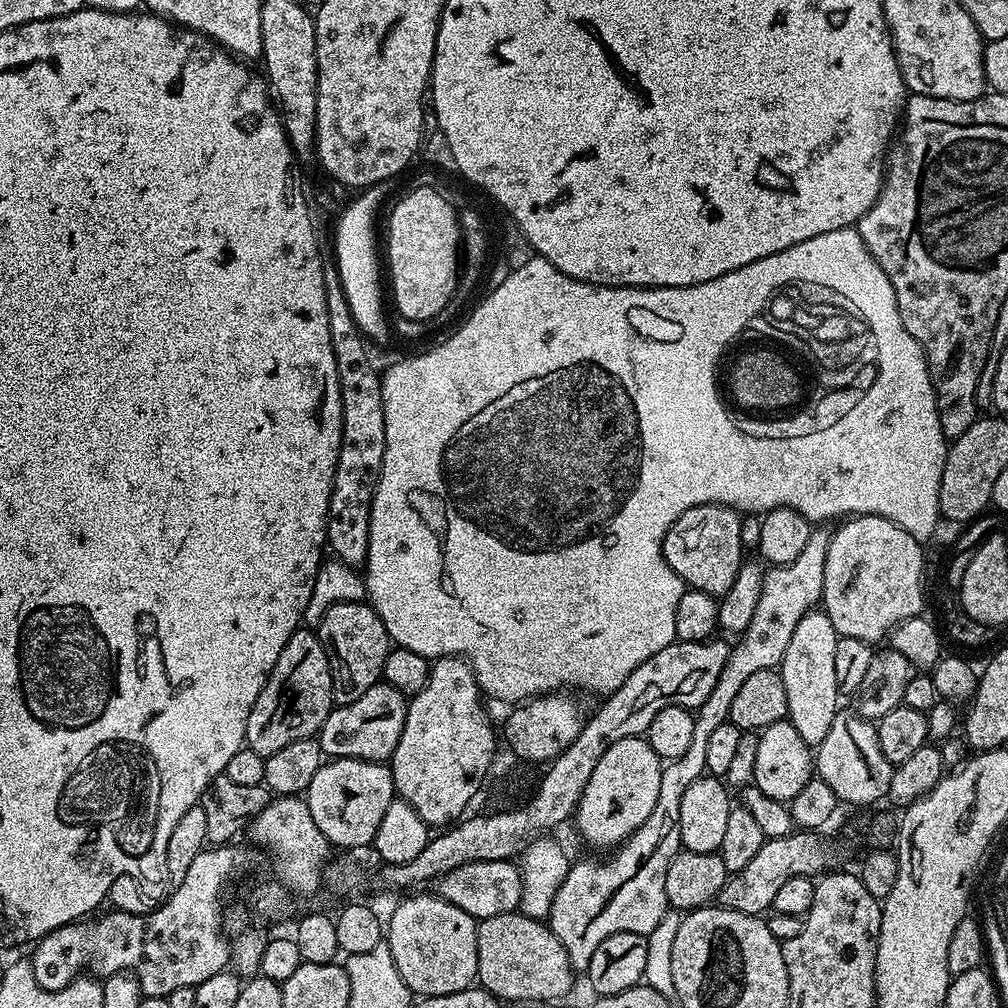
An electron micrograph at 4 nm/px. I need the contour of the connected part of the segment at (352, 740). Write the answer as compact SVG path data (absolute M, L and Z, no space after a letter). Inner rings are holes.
M383 682L370 686L370 690L362 694L362 698L333 707L332 713L328 715L318 733L321 753L328 758L345 756L359 760L391 761L394 750L398 746L398 738L402 738L402 726L406 722L408 705L409 701L398 690L394 690L394 686Z

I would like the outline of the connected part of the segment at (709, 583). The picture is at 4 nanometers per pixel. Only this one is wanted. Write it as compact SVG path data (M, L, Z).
M728 502L694 506L690 510L686 510L686 514L682 514L682 518L678 518L678 522L674 522L668 533L665 534L662 549L664 561L670 566L670 570L674 570L674 574L678 574L684 579L684 583L689 589L719 598L725 596L734 586L734 578L738 578L738 570L745 559L746 550L740 541L742 516L732 508L735 507Z

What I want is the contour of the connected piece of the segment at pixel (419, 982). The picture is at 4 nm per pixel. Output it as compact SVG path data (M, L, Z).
M408 894L408 897L405 898L404 901L401 902L400 905L397 906L396 909L392 912L392 917L389 920L386 920L386 943L388 949L390 950L390 954L394 958L394 966L398 970L398 974L402 974L402 982L406 982L406 986L408 987L408 991L415 994L417 997L423 998L425 996L441 996L442 994L454 994L455 992L461 992L462 990L466 990L467 988L473 987L477 983L478 977L476 971L478 970L478 934L476 933L476 925L477 920L470 914L466 914L466 910L458 910L458 906L454 906L448 900L443 900L441 896L437 896L435 894L429 894L429 896L410 896L414 894Z

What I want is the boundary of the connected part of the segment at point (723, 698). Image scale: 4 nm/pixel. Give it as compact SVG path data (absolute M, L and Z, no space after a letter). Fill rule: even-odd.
M820 530L813 531L810 542L806 542L806 547L802 549L802 554L794 558L794 562L789 564L777 564L769 567L762 578L762 594L758 594L758 606L754 606L754 616L750 618L750 624L746 630L739 633L737 644L731 645L726 666L722 666L722 674L718 674L718 682L714 684L714 690L710 690L710 698L702 702L700 707L695 709L694 734L690 741L690 750L682 754L682 758L670 760L664 764L662 770L662 782L658 785L658 802L654 802L654 810L650 810L650 818L634 830L627 840L607 853L605 860L600 860L595 864L592 860L580 860L571 865L562 882L558 886L558 894L554 894L554 902L550 906L546 923L552 929L552 933L566 946L566 954L570 958L573 969L577 973L587 973L590 966L590 958L594 958L594 950L610 934L638 934L639 936L650 935L659 926L662 918L670 911L670 905L666 898L666 870L670 870L670 862L675 858L677 852L681 851L680 831L678 830L678 814L682 811L682 798L686 795L686 790L690 782L694 782L699 776L706 772L706 745L714 734L717 726L729 723L728 711L730 702L734 702L734 697L738 695L738 690L742 687L742 682L750 678L758 670L767 668L779 669L782 658L786 654L786 646L790 646L790 638L794 634L794 629L798 622L808 612L813 611L824 599L824 563L828 553L829 533Z

